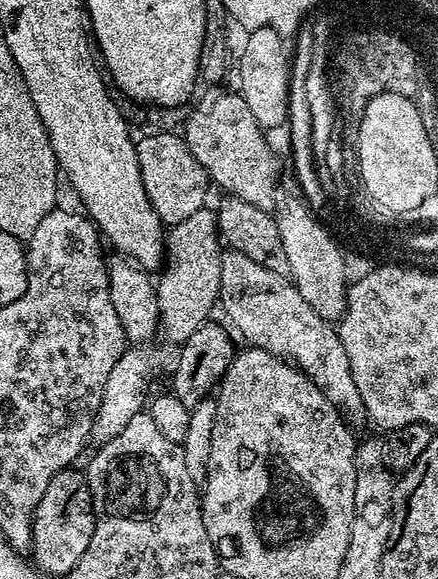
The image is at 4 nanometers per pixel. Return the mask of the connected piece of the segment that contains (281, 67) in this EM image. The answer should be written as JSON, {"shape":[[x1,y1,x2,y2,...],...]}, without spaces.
{"shape":[[253,28,247,33,240,52,240,88,238,95,250,106,250,114,267,130,288,123,288,87,292,66,288,46,272,28]]}

